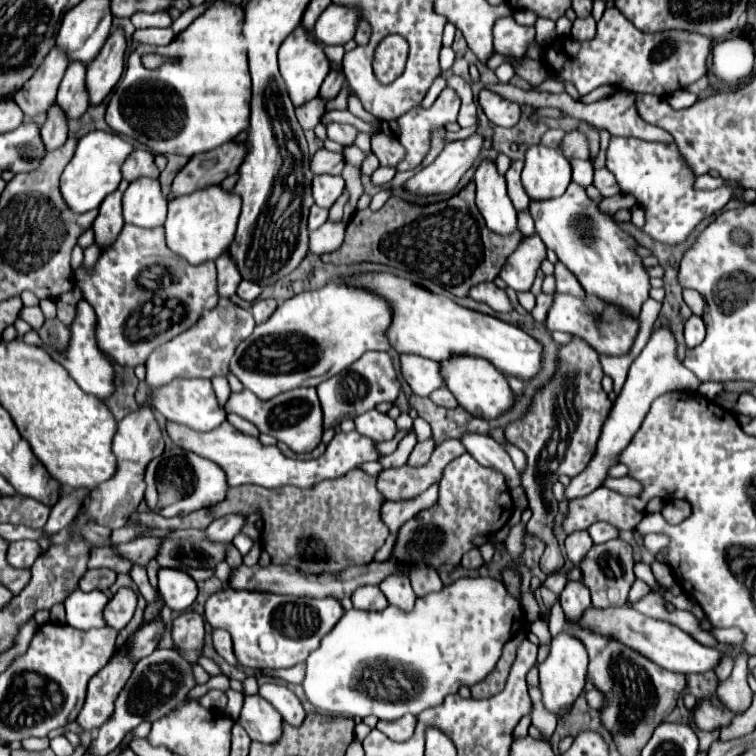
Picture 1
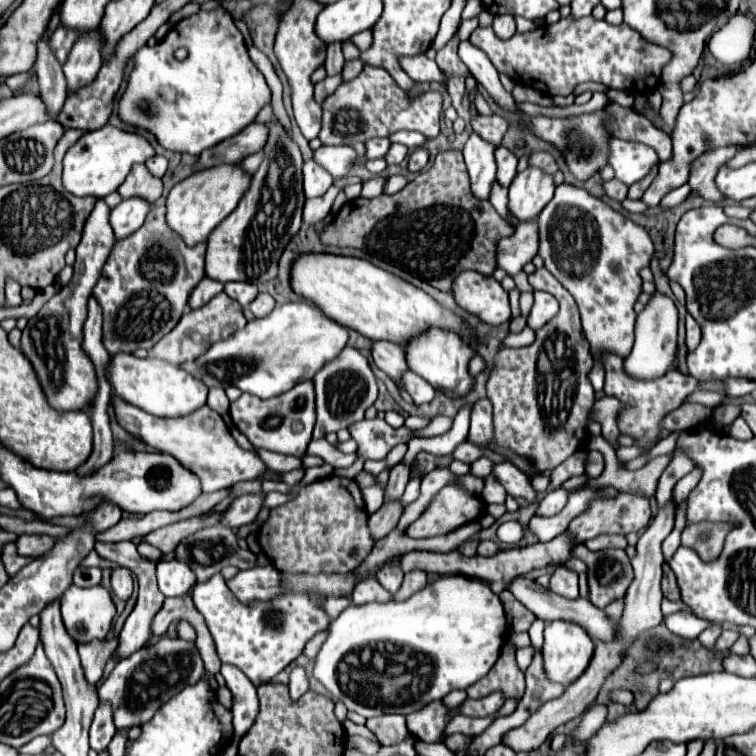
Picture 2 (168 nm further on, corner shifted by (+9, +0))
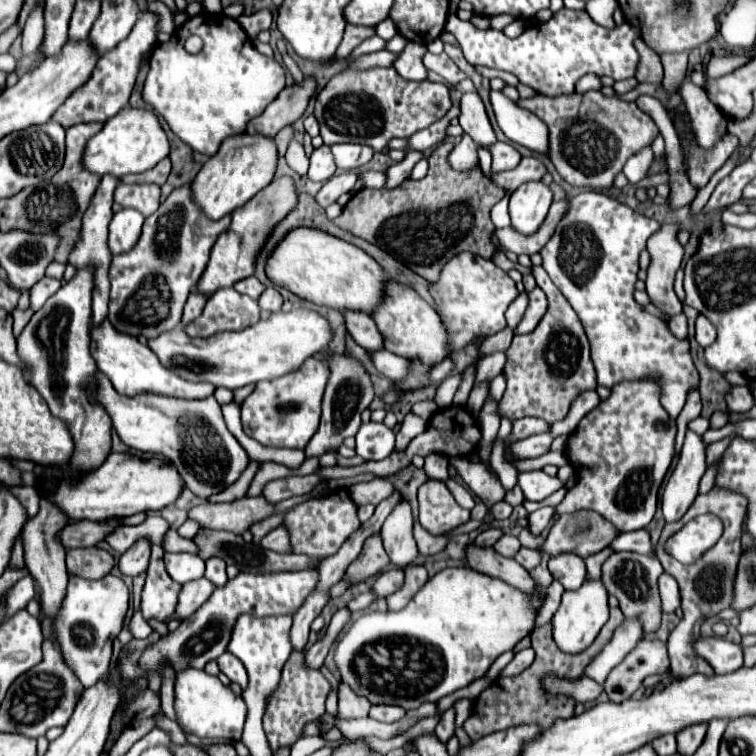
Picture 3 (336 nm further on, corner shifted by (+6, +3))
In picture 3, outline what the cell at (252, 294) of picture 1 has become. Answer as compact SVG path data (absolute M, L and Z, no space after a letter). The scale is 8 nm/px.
M246 277L246 279L238 281L238 283L234 285L234 289L236 289L238 293L250 295L252 299L258 299L266 287L264 287L264 285L262 285L262 283L260 283L256 277Z

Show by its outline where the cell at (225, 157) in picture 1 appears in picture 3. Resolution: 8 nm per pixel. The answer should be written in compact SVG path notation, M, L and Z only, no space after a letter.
M304 79L300 85L286 87L266 109L262 115L254 117L248 121L246 133L248 135L264 135L264 137L274 137L280 129L286 125L292 125L298 121L308 105L308 99L314 91L314 81Z

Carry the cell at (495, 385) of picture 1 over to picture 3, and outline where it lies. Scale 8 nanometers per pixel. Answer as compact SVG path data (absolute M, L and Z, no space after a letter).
M396 281L388 285L386 299L374 313L374 321L384 337L386 349L400 357L418 359L430 367L440 365L444 359L450 357L450 337L440 315L414 289L406 285L400 285Z

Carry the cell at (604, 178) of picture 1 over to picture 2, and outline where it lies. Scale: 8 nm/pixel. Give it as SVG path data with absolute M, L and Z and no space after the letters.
M609 180L609 182L603 184L603 188L605 188L605 192L607 192L609 198L619 200L619 202L623 202L623 200L627 198L627 190L629 190L629 188L627 188L623 182L619 182L619 180Z

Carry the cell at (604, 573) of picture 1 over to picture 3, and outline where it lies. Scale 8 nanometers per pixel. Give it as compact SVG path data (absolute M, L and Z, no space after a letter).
M612 553L602 565L602 583L610 595L620 601L620 609L626 617L650 615L652 623L642 623L644 631L656 631L660 625L660 597L658 597L658 577L664 573L660 561L650 555L640 553Z

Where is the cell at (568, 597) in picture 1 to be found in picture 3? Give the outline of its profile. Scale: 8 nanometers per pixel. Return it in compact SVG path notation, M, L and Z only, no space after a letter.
M562 553L550 559L548 569L556 581L564 585L566 591L580 589L580 585L586 581L586 567L584 561L578 555Z

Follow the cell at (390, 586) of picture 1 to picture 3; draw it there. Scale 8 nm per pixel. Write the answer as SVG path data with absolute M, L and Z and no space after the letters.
M406 501L398 503L394 507L394 511L388 515L388 519L382 525L382 541L384 541L384 549L390 557L390 563L394 563L394 567L404 569L406 565L410 565L416 555L416 541L412 537L412 509Z

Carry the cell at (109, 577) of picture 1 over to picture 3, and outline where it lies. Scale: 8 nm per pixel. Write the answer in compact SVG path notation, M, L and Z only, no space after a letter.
M82 547L66 551L68 573L84 579L102 579L114 567L114 557L98 547Z

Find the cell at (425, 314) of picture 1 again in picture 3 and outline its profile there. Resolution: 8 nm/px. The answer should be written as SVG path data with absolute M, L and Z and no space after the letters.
M292 229L276 247L266 265L266 275L276 287L284 287L294 295L338 311L376 313L386 297L386 283L392 277L360 247L350 245L318 229Z

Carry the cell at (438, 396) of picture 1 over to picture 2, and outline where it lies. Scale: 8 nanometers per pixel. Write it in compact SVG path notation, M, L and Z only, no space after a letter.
M411 370L403 372L401 380L403 380L403 388L405 388L405 392L413 398L415 404L427 404L427 402L433 400L433 396L435 396L435 388L433 388L427 380L423 380L421 376L417 376L415 372L411 372Z

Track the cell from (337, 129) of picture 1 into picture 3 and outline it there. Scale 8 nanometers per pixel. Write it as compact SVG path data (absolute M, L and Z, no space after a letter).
M374 67L368 71L344 69L334 75L318 93L314 115L326 145L362 143L380 151L392 137L410 137L440 121L450 107L450 91L444 83L406 81L394 67Z

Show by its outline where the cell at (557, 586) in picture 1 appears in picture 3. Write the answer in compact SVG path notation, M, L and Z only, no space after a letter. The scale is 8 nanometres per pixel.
M602 549L600 553L596 553L592 557L586 557L586 569L588 569L588 579L590 581L600 579L600 567L608 559L610 553L612 553L612 549Z

